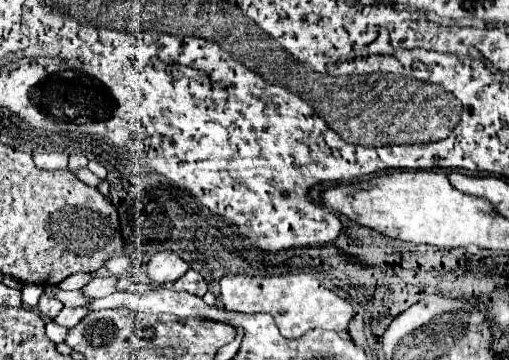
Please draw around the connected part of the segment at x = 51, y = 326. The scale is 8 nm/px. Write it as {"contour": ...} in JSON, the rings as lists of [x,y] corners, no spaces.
{"contour":[[[47,321],[45,329],[47,329],[47,337],[49,337],[53,343],[61,343],[61,341],[65,339],[65,335],[67,335],[67,329],[65,329],[65,327],[59,327],[59,325],[53,323],[53,321]]]}

